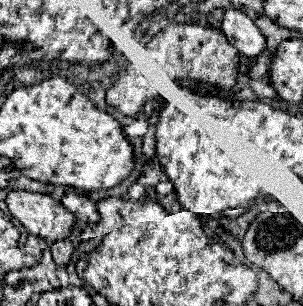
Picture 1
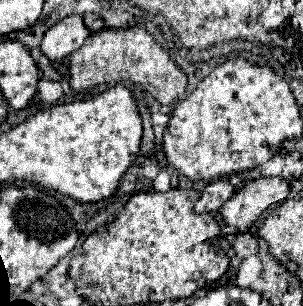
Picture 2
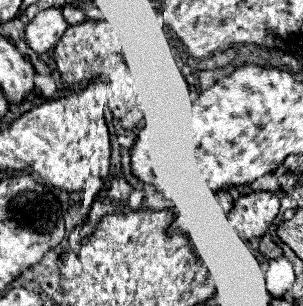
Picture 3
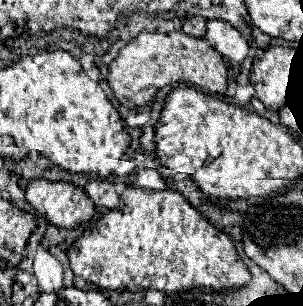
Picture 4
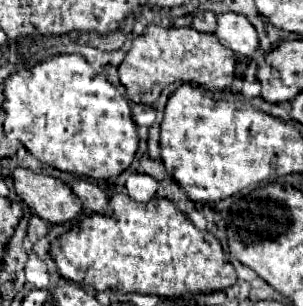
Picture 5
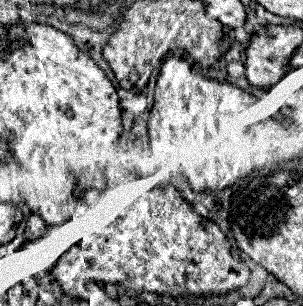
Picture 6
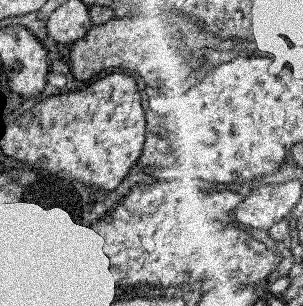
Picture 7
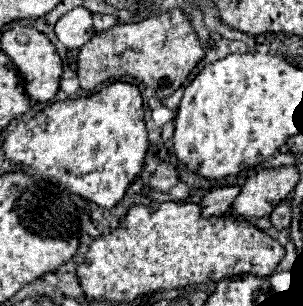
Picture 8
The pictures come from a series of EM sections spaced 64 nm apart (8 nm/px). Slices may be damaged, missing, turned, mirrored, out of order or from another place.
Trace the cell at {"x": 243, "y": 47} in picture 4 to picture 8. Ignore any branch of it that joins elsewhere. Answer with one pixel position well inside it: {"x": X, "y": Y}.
{"x": 75, "y": 29}

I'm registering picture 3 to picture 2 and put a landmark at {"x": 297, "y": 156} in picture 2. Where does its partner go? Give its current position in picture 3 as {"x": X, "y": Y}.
{"x": 290, "y": 174}

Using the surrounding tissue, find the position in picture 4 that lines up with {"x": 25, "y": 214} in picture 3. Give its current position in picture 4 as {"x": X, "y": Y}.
{"x": 293, "y": 230}

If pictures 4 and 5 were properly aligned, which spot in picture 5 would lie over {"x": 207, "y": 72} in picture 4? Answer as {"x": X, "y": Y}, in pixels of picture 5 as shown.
{"x": 214, "y": 71}

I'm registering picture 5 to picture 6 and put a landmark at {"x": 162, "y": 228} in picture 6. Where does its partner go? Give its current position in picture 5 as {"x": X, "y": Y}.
{"x": 154, "y": 236}

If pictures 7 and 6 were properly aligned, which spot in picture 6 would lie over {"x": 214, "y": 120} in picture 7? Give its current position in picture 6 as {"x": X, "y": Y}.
{"x": 75, "y": 96}

